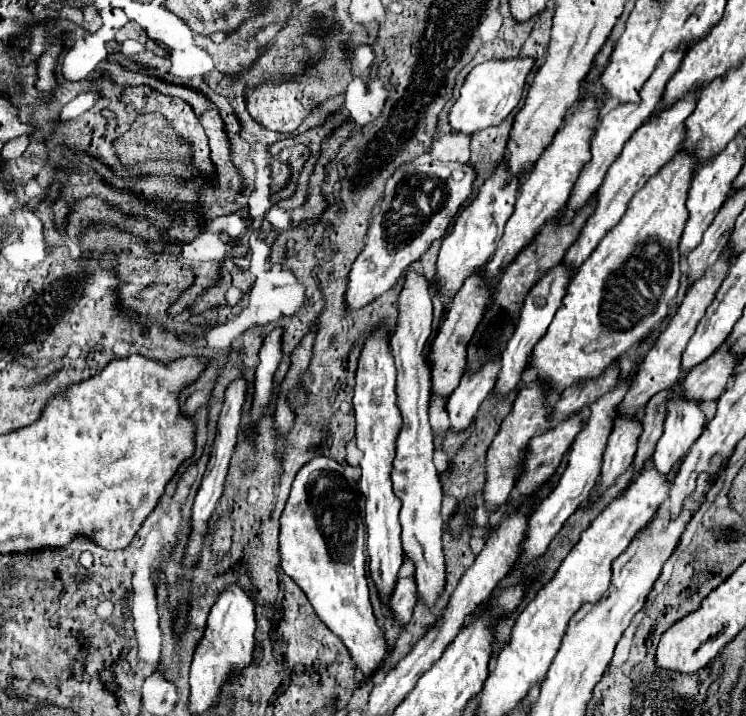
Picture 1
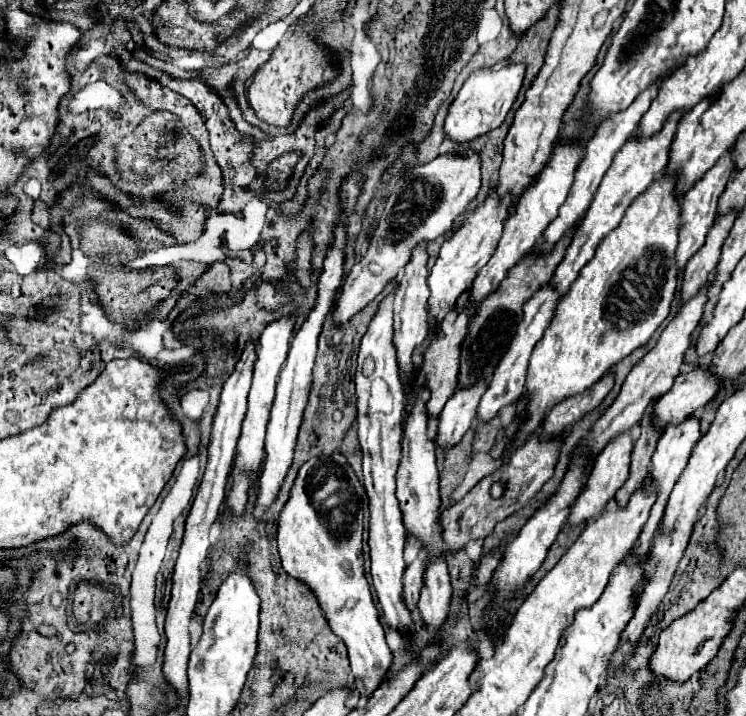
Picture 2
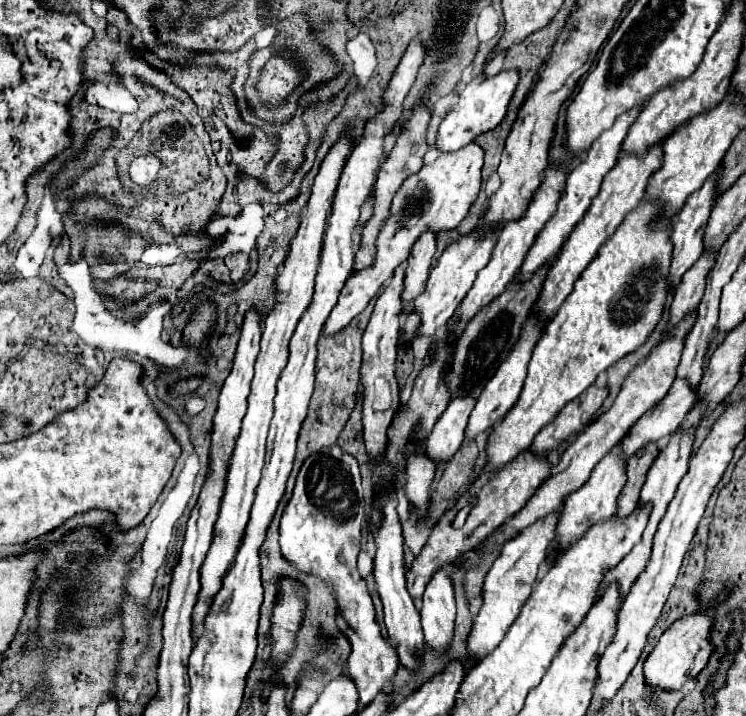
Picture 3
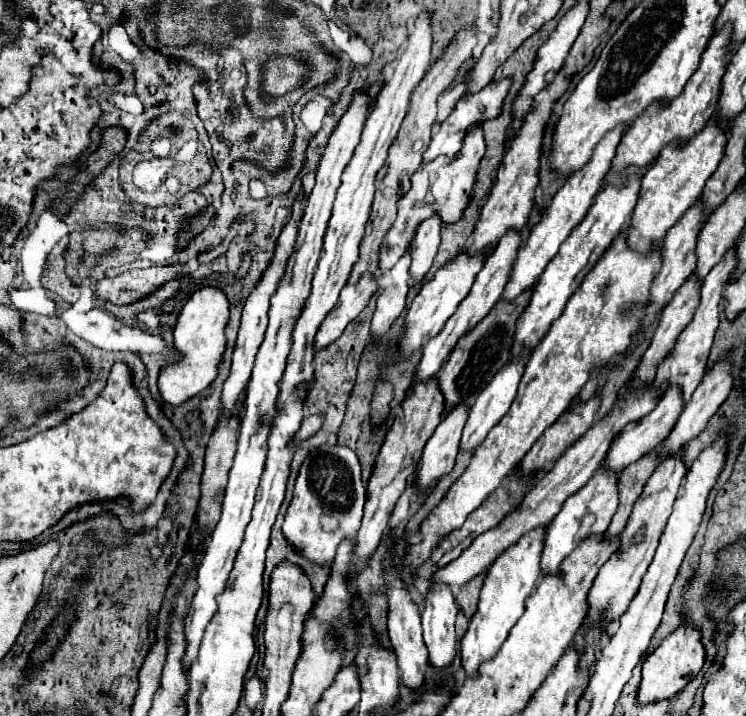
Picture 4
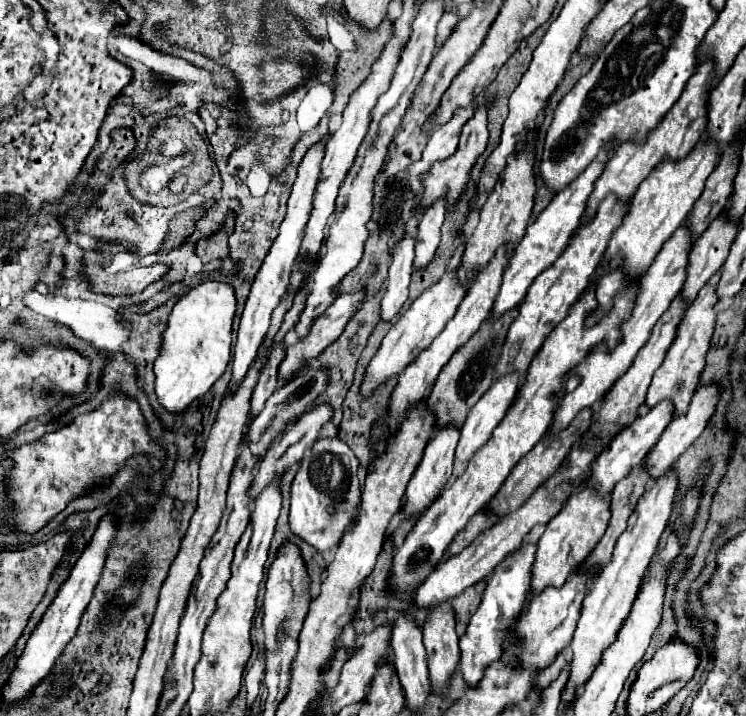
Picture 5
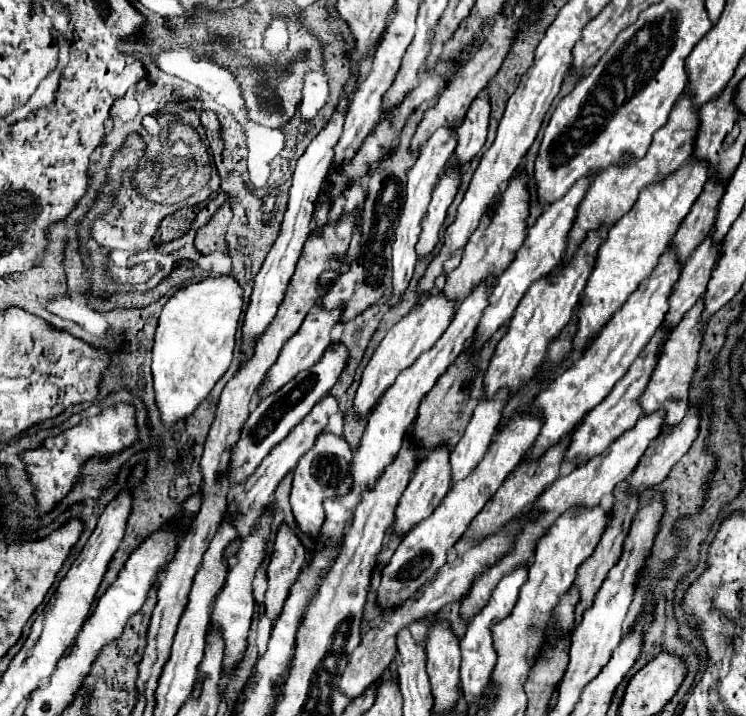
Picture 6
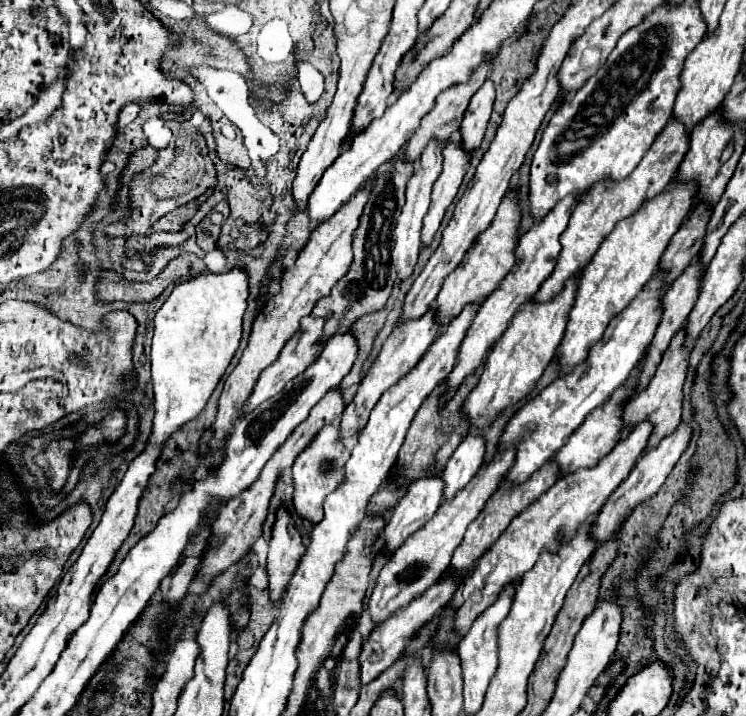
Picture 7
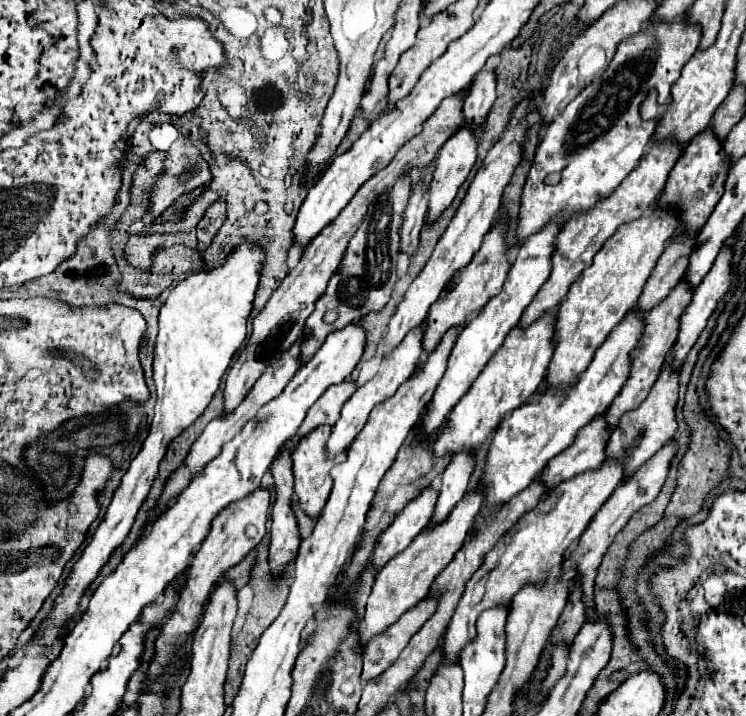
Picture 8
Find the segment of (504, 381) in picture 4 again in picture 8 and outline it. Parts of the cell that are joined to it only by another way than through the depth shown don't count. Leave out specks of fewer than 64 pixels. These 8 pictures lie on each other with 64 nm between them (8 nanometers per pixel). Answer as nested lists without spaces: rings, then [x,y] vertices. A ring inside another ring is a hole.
[[[456,456],[456,460],[450,460],[450,464],[442,474],[442,488],[428,528],[434,528],[436,524],[442,524],[448,518],[452,508],[464,496],[472,470],[474,470],[474,460],[464,460],[464,456]]]

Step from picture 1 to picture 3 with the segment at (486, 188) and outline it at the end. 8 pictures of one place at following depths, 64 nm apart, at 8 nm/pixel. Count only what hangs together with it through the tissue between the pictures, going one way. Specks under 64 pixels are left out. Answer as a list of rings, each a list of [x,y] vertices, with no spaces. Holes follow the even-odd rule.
[[[474,228],[470,234],[458,238],[454,244],[450,244],[446,248],[446,252],[440,256],[436,268],[432,268],[432,272],[430,272],[426,290],[414,300],[414,312],[420,316],[418,334],[420,332],[436,334],[436,330],[440,326],[446,326],[446,322],[454,316],[458,304],[464,300],[464,296],[472,288],[476,274],[488,264],[490,254],[496,244],[496,238],[498,238],[496,232],[486,232],[484,240],[480,240],[480,232],[478,232],[478,228]]]

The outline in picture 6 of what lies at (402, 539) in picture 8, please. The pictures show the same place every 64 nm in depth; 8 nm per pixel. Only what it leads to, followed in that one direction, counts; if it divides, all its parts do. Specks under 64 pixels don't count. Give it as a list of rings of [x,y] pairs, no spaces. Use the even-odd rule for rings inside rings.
[[[436,448],[436,452],[430,452],[426,456],[426,460],[416,466],[414,476],[410,478],[410,482],[408,482],[408,486],[406,486],[400,502],[398,502],[398,508],[396,508],[396,518],[394,518],[392,528],[394,528],[394,534],[398,538],[404,538],[406,532],[410,532],[422,520],[426,520],[434,512],[436,504],[440,504],[442,498],[448,494],[448,490],[450,490],[448,456],[450,456],[448,448]]]

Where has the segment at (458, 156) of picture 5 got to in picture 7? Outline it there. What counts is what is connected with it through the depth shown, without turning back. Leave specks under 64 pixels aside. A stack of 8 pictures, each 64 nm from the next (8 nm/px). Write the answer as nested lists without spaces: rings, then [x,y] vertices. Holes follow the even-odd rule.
[[[484,80],[484,84],[470,98],[470,104],[464,112],[464,120],[462,120],[462,128],[460,128],[462,140],[464,140],[464,144],[468,144],[470,152],[474,148],[478,148],[484,138],[484,128],[486,128],[490,112],[492,112],[494,96],[496,94],[494,94],[492,80]]]

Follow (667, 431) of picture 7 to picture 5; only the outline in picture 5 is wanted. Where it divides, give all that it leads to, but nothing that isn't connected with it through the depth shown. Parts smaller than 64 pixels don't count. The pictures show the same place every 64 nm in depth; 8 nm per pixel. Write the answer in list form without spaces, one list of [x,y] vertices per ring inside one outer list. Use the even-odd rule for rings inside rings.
[[[720,272],[714,274],[714,278],[710,280],[712,284],[708,282],[700,290],[700,296],[696,296],[696,300],[692,302],[692,308],[686,310],[682,322],[678,324],[676,338],[670,344],[670,348],[666,352],[666,358],[664,358],[662,366],[656,370],[656,374],[652,378],[652,384],[648,388],[648,394],[646,394],[646,406],[648,408],[654,408],[662,400],[668,400],[674,406],[674,418],[678,418],[682,412],[688,410],[690,398],[692,398],[692,394],[694,394],[694,390],[698,386],[698,378],[700,378],[700,372],[704,368],[706,350],[708,350],[708,344],[710,344],[710,338],[712,338],[712,330],[714,330],[714,320],[716,320],[716,312],[714,312],[716,292],[712,292],[712,290],[716,290],[716,280],[718,278],[720,278]]]

